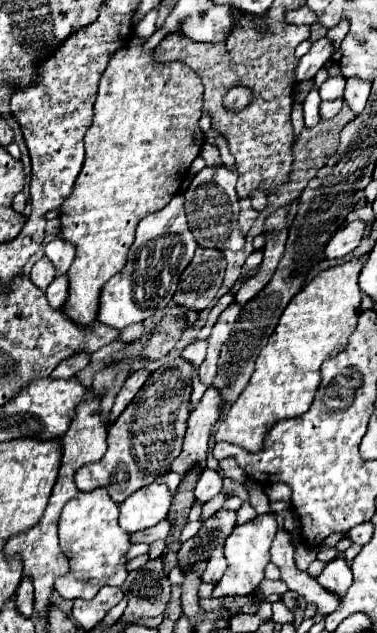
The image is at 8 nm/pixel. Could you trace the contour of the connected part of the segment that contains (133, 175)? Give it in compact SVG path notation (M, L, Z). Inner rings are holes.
M132 38L130 44L120 48L120 52L110 60L100 80L92 126L84 136L84 168L76 178L72 196L68 196L58 208L60 234L76 246L76 258L68 270L68 300L64 302L62 312L80 328L94 326L100 288L120 272L120 268L124 268L138 222L144 216L162 210L172 196L178 194L180 184L184 182L184 172L188 172L204 144L204 134L198 128L204 88L198 74L182 62L154 62L152 50L142 50L142 44L144 40Z

